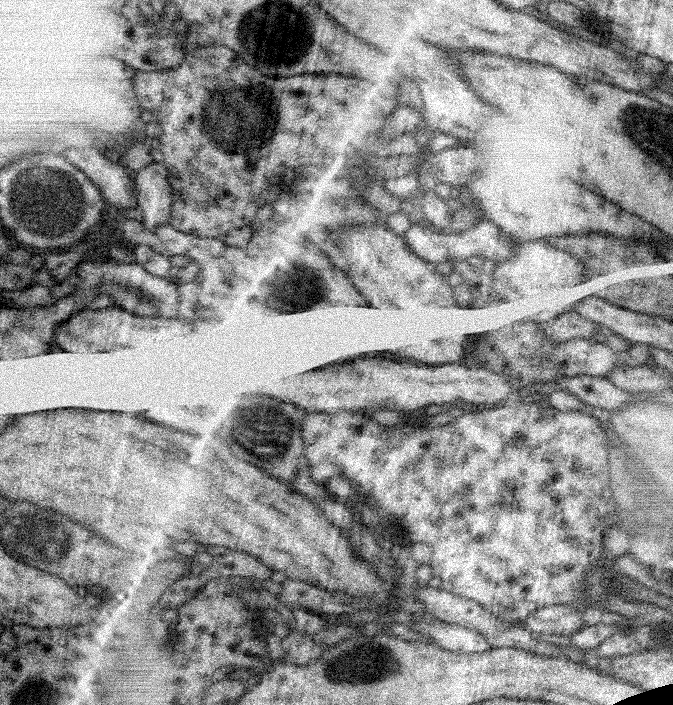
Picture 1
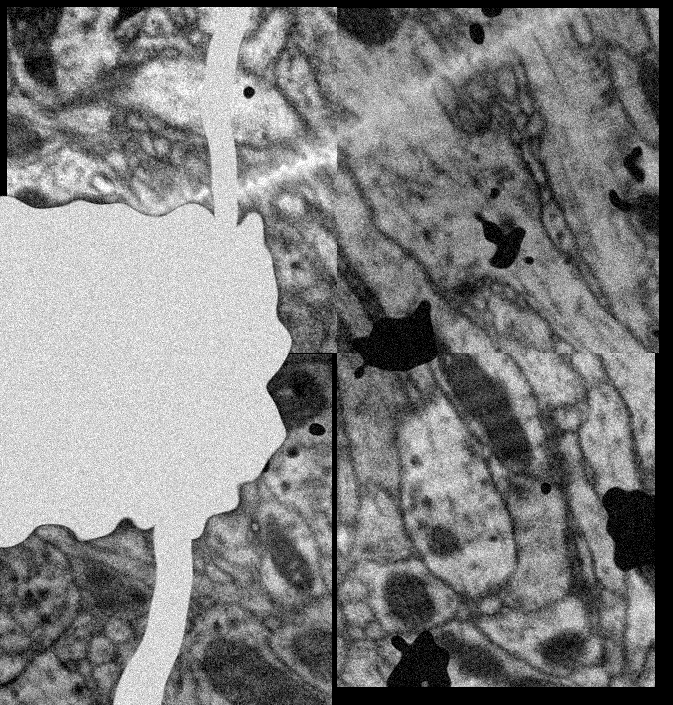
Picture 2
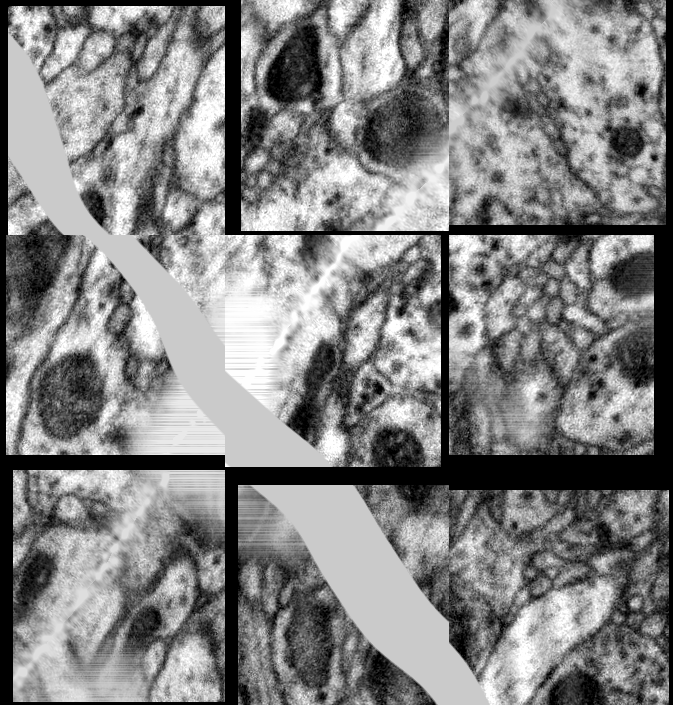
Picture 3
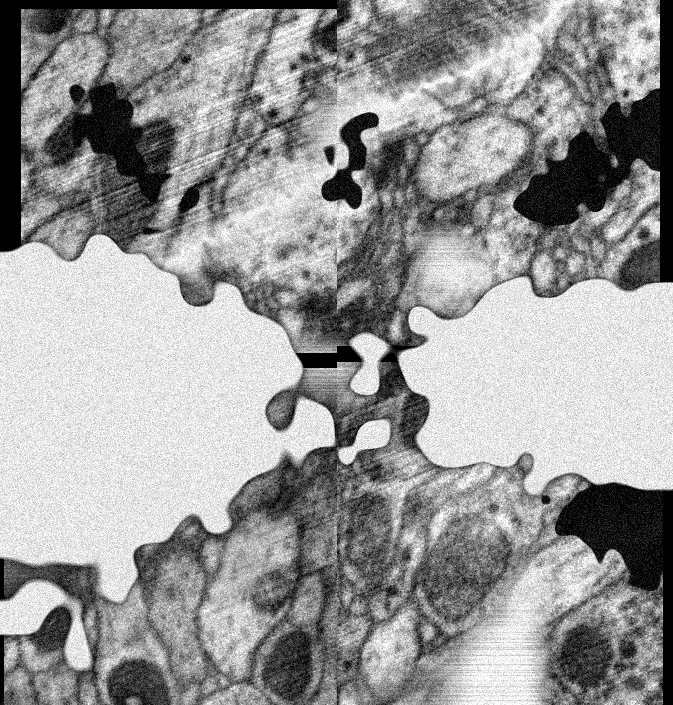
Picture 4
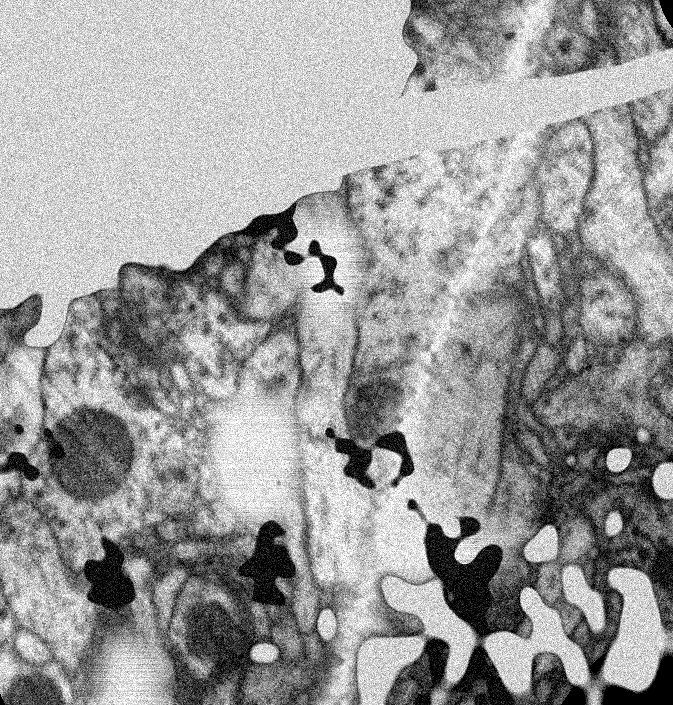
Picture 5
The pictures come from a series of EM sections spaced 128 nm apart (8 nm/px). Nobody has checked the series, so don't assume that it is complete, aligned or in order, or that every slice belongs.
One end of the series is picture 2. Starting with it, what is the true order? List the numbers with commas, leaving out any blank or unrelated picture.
2, 4, 3, 5, 1

